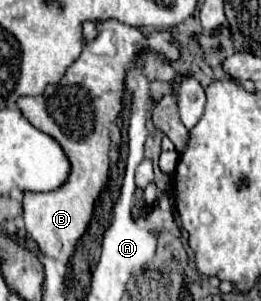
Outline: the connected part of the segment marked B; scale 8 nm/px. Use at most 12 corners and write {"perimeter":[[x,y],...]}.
{"perimeter":[[109,19],[57,85],[17,107],[63,147],[55,191],[23,193],[27,233],[69,261],[107,185],[109,123],[141,47],[167,31]]}

